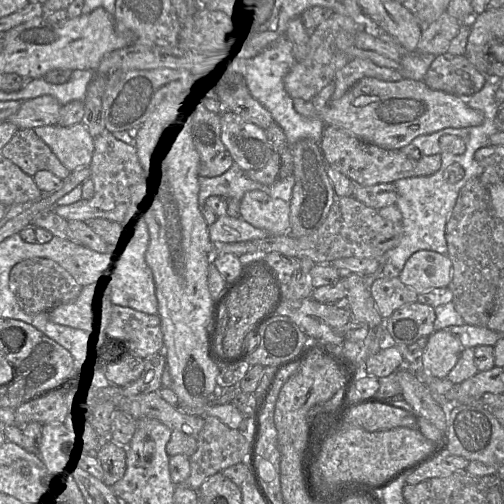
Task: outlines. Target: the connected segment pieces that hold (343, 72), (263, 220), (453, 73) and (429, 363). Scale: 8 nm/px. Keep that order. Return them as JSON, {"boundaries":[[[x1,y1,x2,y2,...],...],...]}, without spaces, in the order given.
{"boundaries":[[[355,58,339,69,334,76,334,93,330,101,340,99,362,78,373,77,378,80,395,82,404,79,403,75,388,67,376,65,368,59]],[[260,190,248,191,240,200,241,218,270,235,288,234,290,205]],[[446,52,435,57,422,81,432,90,464,98,478,92,484,86,486,77,465,55]],[[441,329,428,337,422,356,416,361,426,373,437,378,446,378,463,349,455,335]]]}

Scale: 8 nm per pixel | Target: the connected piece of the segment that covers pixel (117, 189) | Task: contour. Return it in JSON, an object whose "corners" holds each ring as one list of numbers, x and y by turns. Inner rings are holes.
{"corners":[[104,129,94,138,94,151,89,166,90,178,94,184,94,195,62,206,54,211,67,221,79,220,86,222,92,218,107,218,118,215,125,197,127,187,139,177,139,160,135,145,117,139,110,131]]}

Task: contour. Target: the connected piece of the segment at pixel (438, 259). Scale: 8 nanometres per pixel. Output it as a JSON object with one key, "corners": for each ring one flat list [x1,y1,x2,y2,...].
{"corners":[[432,250,413,253,399,273,403,284,422,294,435,288,447,287,452,274,452,264,447,255]]}

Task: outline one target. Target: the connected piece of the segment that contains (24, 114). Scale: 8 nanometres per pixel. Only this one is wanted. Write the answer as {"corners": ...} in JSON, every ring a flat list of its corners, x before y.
{"corners":[[44,95,22,102,19,110,7,118,18,129,57,125,62,105,50,95]]}

